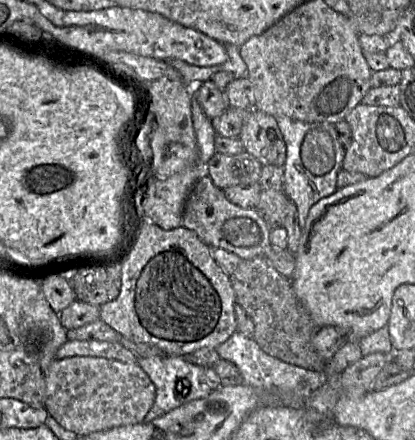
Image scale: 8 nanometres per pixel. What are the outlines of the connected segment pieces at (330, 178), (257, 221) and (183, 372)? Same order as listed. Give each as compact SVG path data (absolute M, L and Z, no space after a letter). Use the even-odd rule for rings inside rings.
M285 116L275 118L287 147L287 157L283 166L283 192L297 208L302 234L310 208L337 190L337 176L342 170L346 150L340 145L333 124L306 123Z
M203 174L188 195L181 226L194 231L210 248L234 253L242 260L265 256L270 244L270 229L255 209L241 208L231 203L224 191L217 188L207 174Z
M154 356L139 358L138 364L146 372L156 388L155 401L144 420L145 422L152 421L189 401L205 398L212 391L202 381L205 367L192 364L183 356Z

